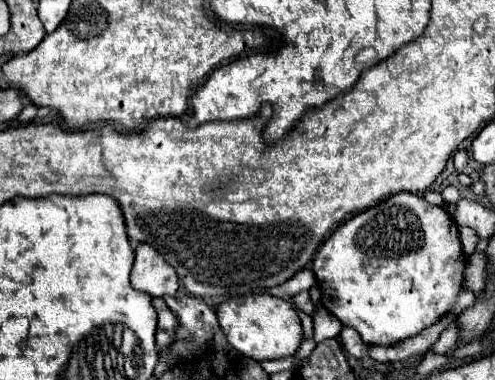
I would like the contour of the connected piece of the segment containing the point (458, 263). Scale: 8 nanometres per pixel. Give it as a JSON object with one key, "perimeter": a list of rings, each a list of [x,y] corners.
{"perimeter":[[[397,193],[373,209],[351,217],[345,225],[339,225],[317,251],[311,269],[321,289],[321,303],[331,315],[359,331],[367,345],[395,345],[407,337],[419,335],[453,307],[463,285],[465,265],[467,259],[455,221],[441,207],[429,205],[423,197]]]}

